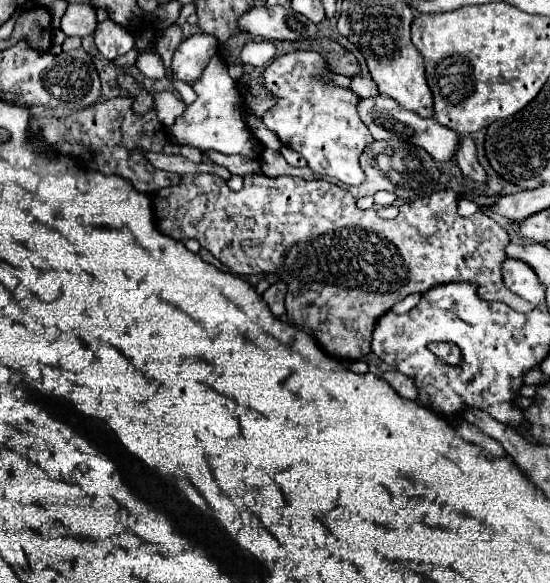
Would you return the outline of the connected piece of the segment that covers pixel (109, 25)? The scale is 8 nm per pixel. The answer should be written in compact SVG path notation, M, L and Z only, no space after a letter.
M107 18L105 22L99 22L95 30L95 46L107 60L115 60L135 48L135 38L121 24Z

